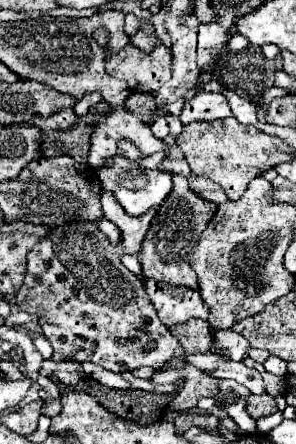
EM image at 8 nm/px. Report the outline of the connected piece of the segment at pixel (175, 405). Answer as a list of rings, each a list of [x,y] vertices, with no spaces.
[[[189,367],[162,370],[156,373],[152,382],[155,384],[169,384],[178,378],[185,379],[185,385],[177,391],[173,401],[169,403],[171,411],[191,411],[197,407],[197,401],[201,397],[215,397],[219,392],[217,379],[211,375],[205,375],[197,367]]]

